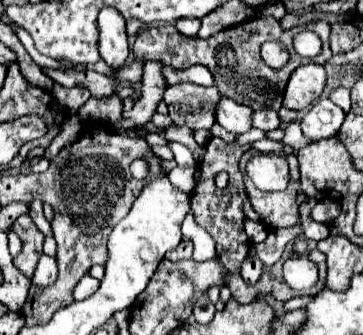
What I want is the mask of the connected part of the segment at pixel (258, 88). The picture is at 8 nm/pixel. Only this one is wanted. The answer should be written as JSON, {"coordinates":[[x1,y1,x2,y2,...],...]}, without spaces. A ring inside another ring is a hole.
{"coordinates":[[255,17,249,21,243,21,235,27,223,29,215,35,211,35,209,39,197,39,197,37,185,37,177,31,175,25,167,23,167,25,151,25,145,27,143,31,139,31,137,41,133,45,133,53,139,61,161,61,163,65,171,65,177,69,187,69,191,65,205,65,213,77,215,77,215,87,219,89,219,93,223,97,229,97,237,103,249,105,251,109,259,111,259,107,263,109,273,109,279,111,283,105,283,91,287,87,287,79,291,77,291,73,303,65,303,63,319,63,325,65,331,59,331,49,329,49,329,23,327,21,313,21,307,25,309,31,315,31,321,41,323,41,323,49,317,57,313,59,303,59,301,55,297,55,293,51,291,39,295,37,295,33,299,33,303,27,293,27,283,31,283,27,279,25,279,21,275,21,273,17],[265,41,279,41,281,45,285,45,285,49,289,51,289,63,281,69,271,69,263,59,261,59,261,45]]}

